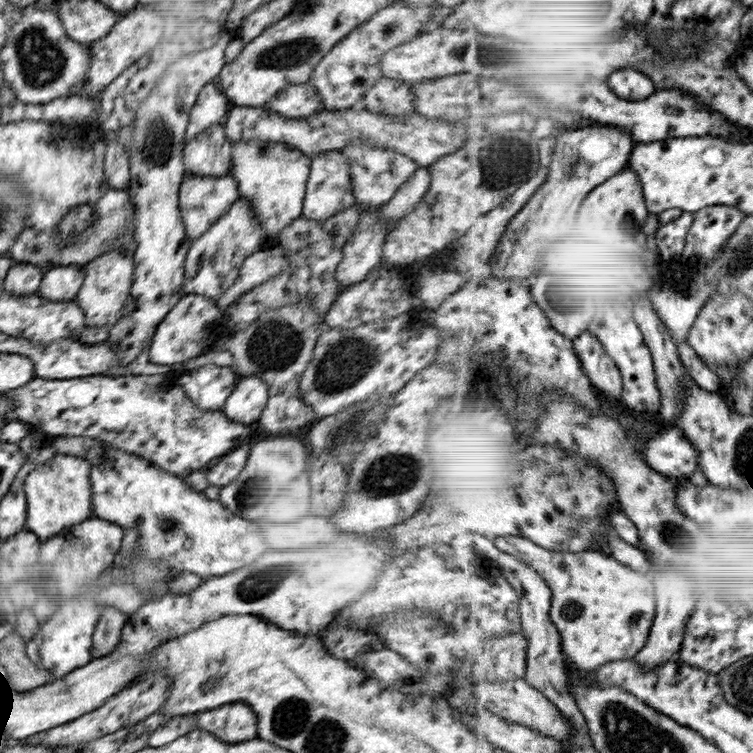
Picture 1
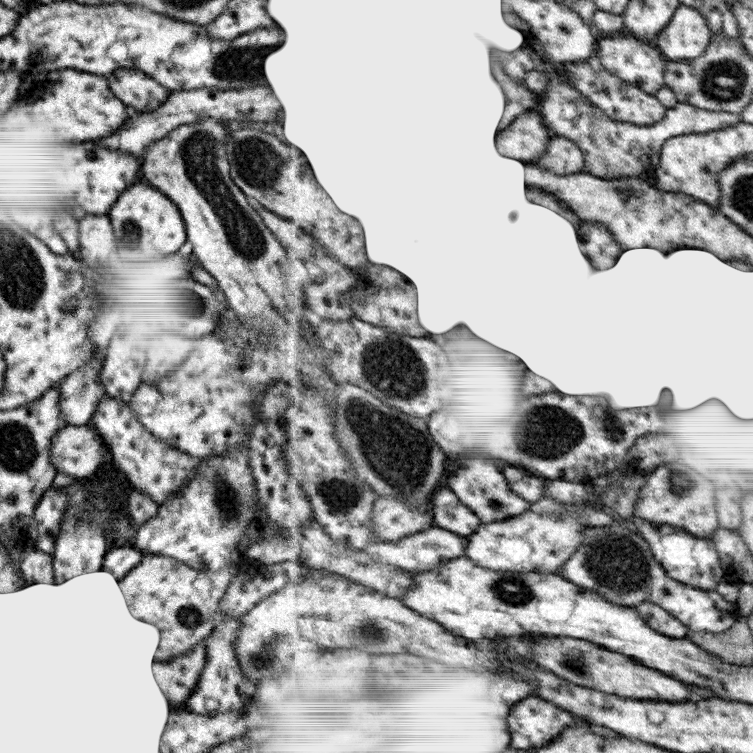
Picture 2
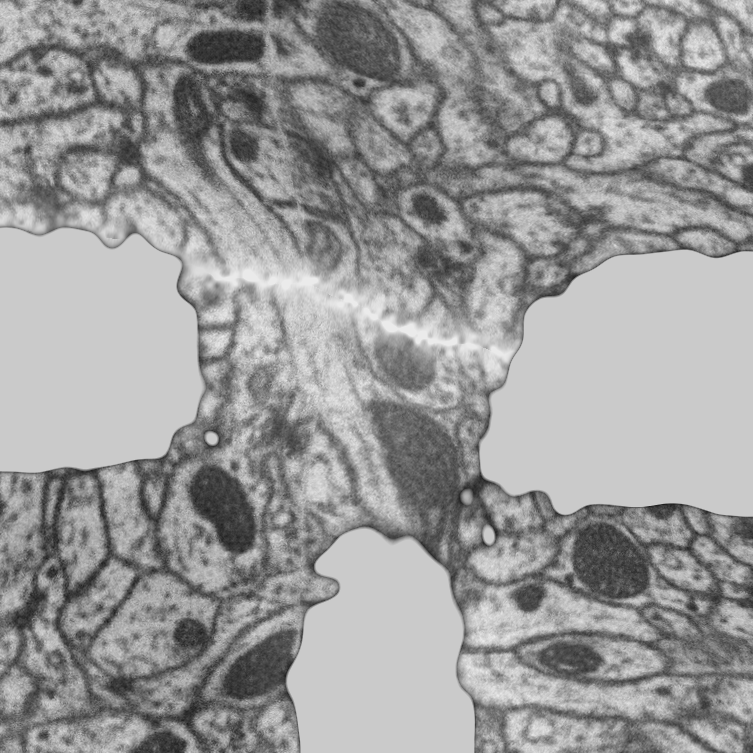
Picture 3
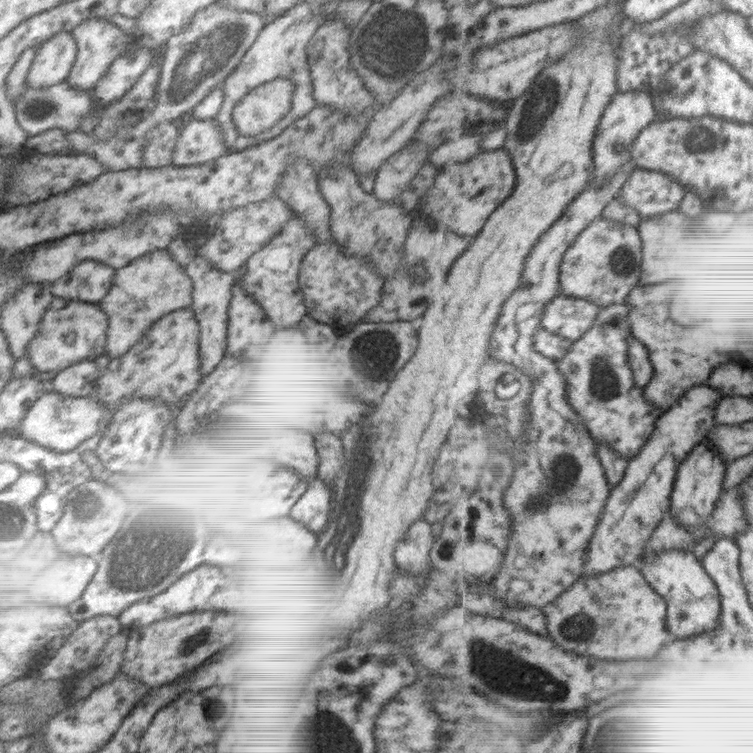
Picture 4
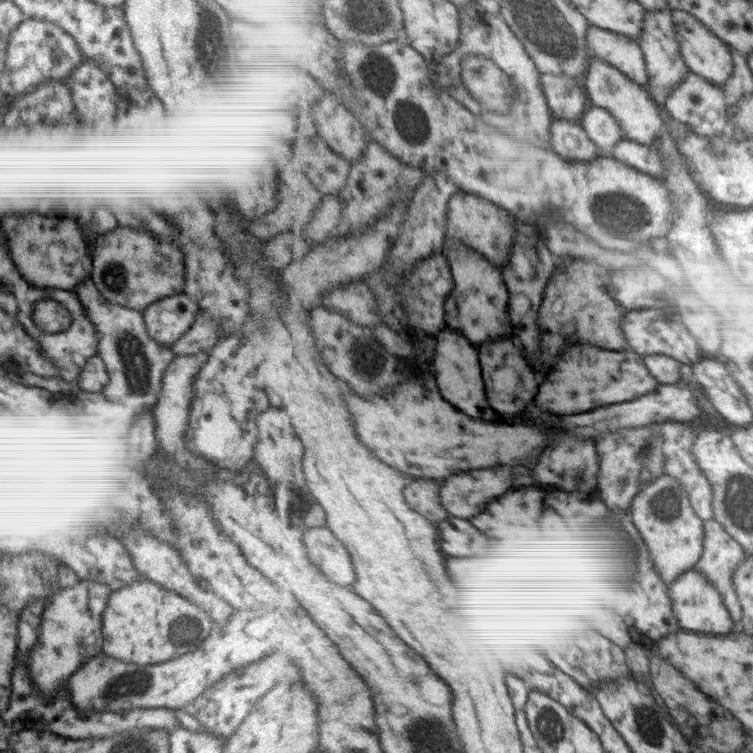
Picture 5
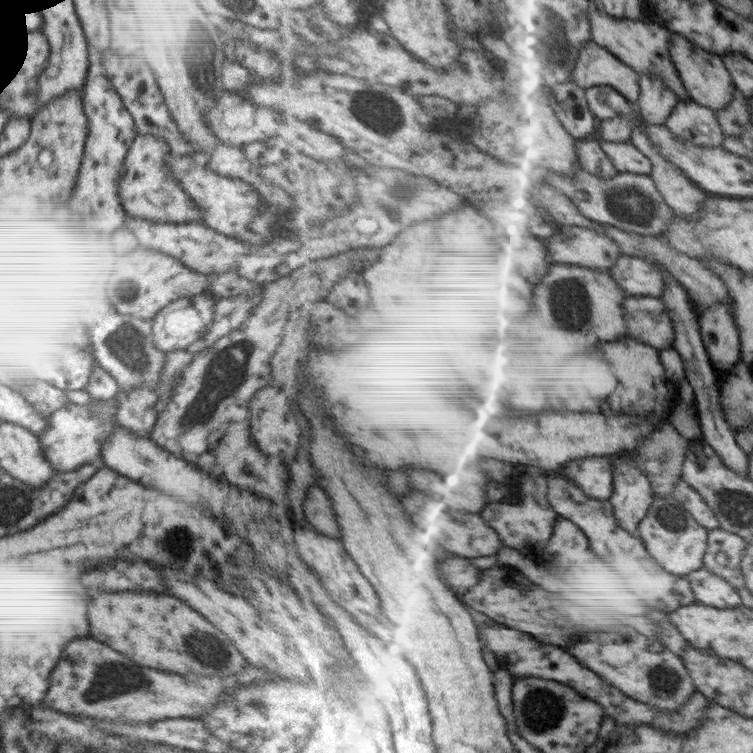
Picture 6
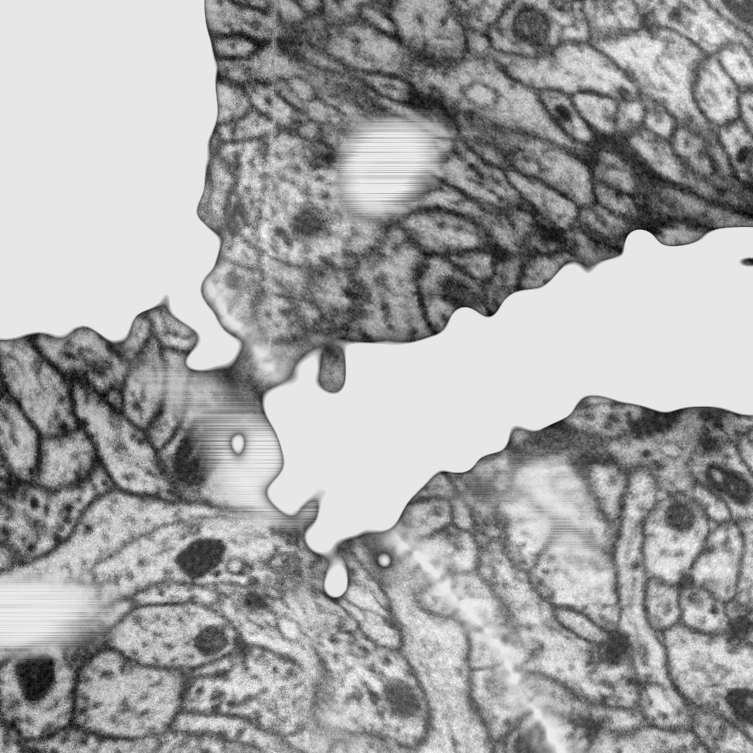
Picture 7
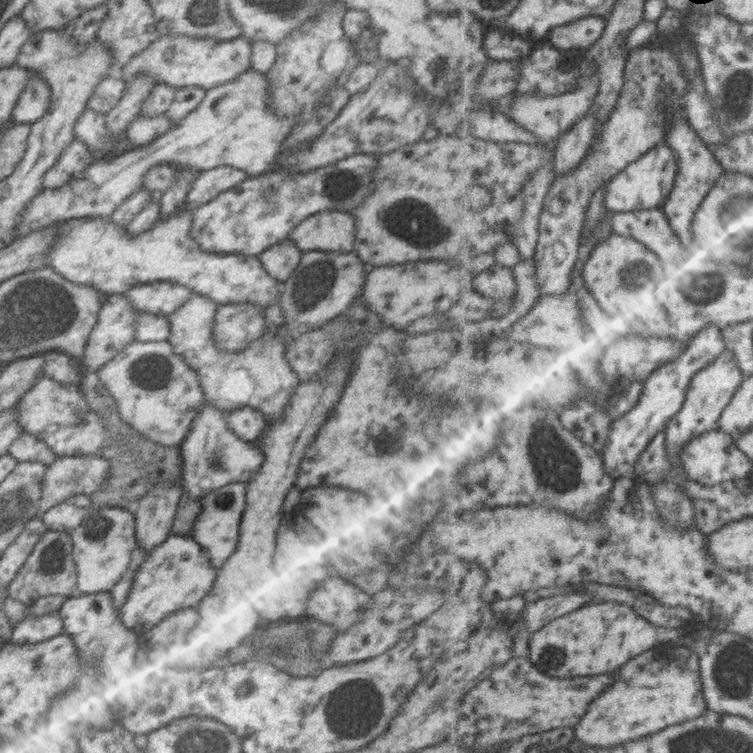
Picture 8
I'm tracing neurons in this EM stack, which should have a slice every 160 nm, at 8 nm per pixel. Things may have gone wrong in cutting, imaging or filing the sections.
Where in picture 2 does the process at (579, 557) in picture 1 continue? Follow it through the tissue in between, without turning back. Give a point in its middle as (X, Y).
(162, 607)

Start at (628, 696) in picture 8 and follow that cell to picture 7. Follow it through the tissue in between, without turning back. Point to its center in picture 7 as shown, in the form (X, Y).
(117, 699)

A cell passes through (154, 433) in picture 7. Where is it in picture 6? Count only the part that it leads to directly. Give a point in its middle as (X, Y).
(176, 361)

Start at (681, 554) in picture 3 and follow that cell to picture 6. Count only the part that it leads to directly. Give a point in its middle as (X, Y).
(713, 591)

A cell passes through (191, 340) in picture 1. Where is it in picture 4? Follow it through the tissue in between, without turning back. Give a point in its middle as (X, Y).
(160, 366)

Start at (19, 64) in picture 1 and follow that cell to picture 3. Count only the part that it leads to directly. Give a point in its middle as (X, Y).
(730, 95)

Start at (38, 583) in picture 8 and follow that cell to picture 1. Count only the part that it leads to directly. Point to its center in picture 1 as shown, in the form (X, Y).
(19, 559)

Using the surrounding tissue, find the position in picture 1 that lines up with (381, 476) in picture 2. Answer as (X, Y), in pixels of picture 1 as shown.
(361, 460)

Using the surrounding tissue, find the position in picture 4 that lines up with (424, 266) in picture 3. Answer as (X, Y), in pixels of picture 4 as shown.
(313, 277)

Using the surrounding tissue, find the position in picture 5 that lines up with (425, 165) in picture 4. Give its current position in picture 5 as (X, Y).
(326, 141)

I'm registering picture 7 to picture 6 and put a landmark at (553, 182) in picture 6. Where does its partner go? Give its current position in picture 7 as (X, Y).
(551, 194)

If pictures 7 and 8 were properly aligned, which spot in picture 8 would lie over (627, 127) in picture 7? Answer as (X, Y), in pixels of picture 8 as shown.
(122, 120)

